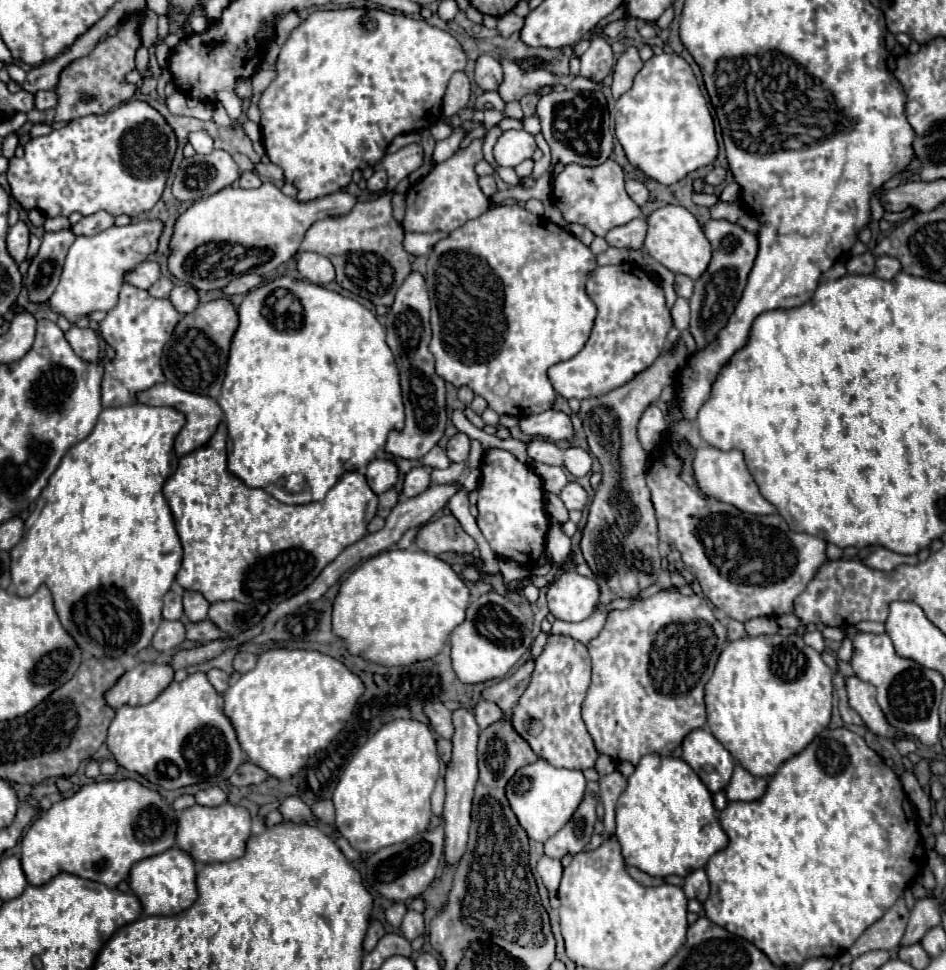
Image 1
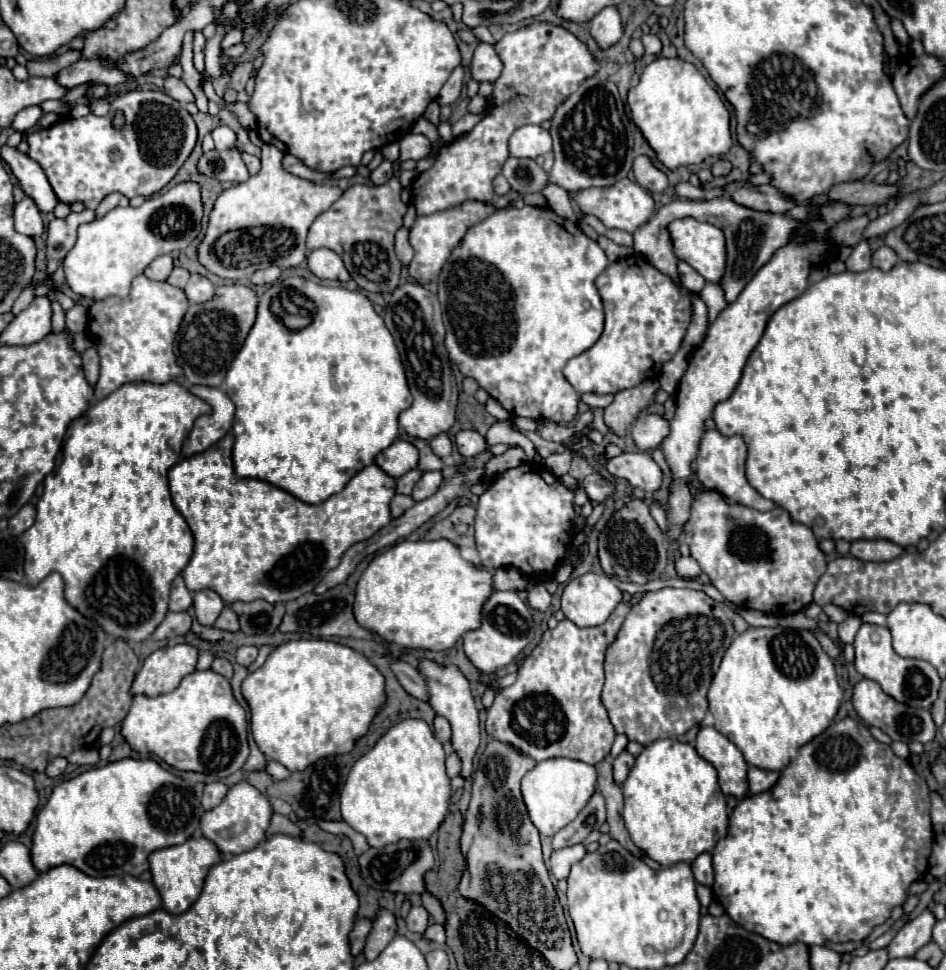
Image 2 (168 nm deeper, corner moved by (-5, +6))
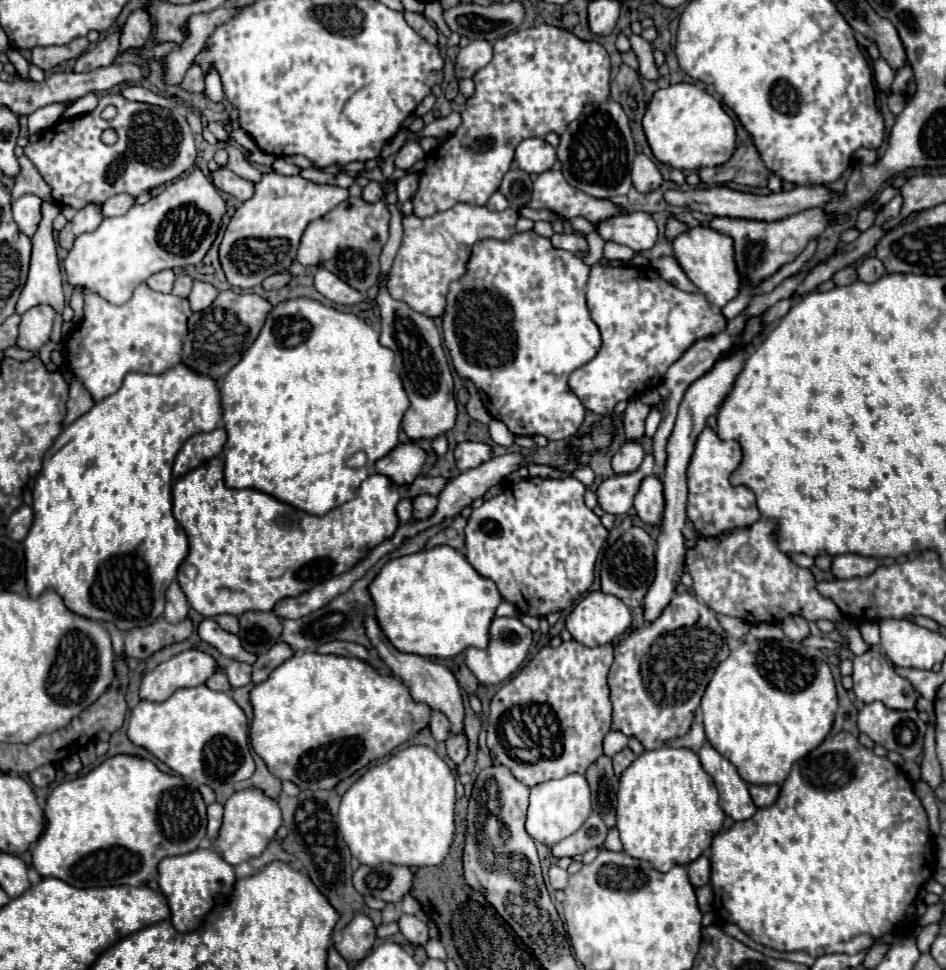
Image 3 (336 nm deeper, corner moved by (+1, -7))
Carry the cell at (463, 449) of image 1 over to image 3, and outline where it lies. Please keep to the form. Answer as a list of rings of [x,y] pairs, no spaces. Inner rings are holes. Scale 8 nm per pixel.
[[[462,442],[454,450],[456,466],[460,472],[466,472],[470,468],[480,466],[482,462],[488,462],[492,458],[492,448],[484,442]]]

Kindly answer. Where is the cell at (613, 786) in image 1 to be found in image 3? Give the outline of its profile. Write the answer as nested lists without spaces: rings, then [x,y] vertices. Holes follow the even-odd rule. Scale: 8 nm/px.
[[[624,748],[624,750],[620,750],[618,754],[614,754],[612,756],[612,762],[614,762],[614,772],[616,772],[616,776],[620,776],[632,762],[634,762],[634,752],[630,750],[630,748]]]

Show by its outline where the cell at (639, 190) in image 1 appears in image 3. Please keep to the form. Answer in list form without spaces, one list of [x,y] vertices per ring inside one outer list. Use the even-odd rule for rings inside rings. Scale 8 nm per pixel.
[[[646,154],[636,156],[634,168],[632,168],[632,182],[640,192],[656,190],[662,184],[662,174],[658,166]]]

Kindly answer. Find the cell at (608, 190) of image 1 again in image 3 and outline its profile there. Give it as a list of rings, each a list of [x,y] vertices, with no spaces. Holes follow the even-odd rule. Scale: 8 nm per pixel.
[[[630,212],[598,224],[598,234],[604,240],[612,240],[632,248],[634,252],[650,250],[658,240],[658,226],[650,214]]]

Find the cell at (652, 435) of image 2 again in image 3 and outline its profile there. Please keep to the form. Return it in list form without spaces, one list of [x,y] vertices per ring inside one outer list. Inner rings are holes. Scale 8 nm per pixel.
[[[624,442],[622,448],[612,456],[612,470],[616,474],[634,472],[644,458],[644,450],[638,442]]]

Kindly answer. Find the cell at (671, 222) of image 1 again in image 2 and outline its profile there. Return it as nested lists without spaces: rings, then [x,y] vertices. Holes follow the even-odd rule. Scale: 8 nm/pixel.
[[[682,217],[682,219],[674,219],[670,223],[668,235],[674,247],[674,255],[680,261],[686,261],[690,267],[694,267],[706,281],[710,283],[718,283],[722,273],[724,273],[724,265],[726,265],[726,245],[724,245],[724,235],[718,227],[698,221],[694,217]]]

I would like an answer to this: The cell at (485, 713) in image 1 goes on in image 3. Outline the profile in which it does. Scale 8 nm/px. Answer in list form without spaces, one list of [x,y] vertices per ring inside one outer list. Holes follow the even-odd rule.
[[[572,640],[558,648],[542,648],[490,702],[490,754],[526,786],[564,778],[572,772],[584,774],[602,754],[602,740],[610,732],[612,702],[606,676],[612,660],[612,644],[586,648]]]

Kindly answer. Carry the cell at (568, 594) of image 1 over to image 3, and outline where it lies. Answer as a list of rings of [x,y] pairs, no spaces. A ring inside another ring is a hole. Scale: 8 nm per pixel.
[[[590,592],[586,598],[582,598],[572,614],[566,620],[566,630],[574,636],[576,642],[594,648],[594,646],[602,646],[602,644],[610,644],[616,638],[620,638],[622,634],[628,632],[628,628],[632,626],[632,614],[630,608],[616,596],[604,594],[604,592]]]

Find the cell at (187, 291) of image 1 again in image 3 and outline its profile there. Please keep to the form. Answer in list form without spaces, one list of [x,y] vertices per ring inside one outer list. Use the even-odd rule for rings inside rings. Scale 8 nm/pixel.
[[[196,280],[194,282],[194,288],[192,288],[190,296],[188,296],[188,300],[190,300],[192,310],[194,312],[200,312],[200,310],[206,310],[216,300],[216,296],[218,296],[218,290],[212,284],[202,282],[202,280]]]

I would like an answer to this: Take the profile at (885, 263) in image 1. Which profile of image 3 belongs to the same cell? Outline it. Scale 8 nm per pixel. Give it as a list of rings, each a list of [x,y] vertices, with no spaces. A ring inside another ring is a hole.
[[[866,258],[860,266],[858,266],[858,280],[862,282],[876,282],[878,278],[884,276],[884,264],[878,258]]]

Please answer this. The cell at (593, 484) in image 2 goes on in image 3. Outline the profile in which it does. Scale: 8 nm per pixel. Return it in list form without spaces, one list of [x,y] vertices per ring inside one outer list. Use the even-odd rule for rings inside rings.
[[[648,454],[636,472],[604,480],[596,492],[602,510],[610,514],[626,514],[632,508],[636,492],[640,490],[640,480],[652,474],[654,474],[654,458],[652,454]]]

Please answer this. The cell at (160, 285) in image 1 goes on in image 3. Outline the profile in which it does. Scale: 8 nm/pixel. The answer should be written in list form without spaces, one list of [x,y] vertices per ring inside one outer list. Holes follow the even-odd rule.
[[[178,276],[176,282],[174,282],[174,290],[172,290],[172,294],[186,298],[186,296],[190,294],[190,290],[192,290],[192,284],[194,284],[194,280],[192,280],[190,276]]]

